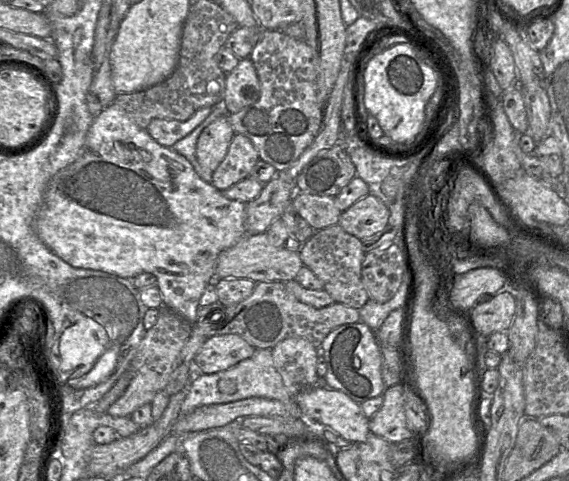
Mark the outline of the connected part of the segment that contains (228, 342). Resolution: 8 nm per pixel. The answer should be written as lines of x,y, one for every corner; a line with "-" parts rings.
237,334
207,338
195,356
195,374
225,371
250,358
255,348

